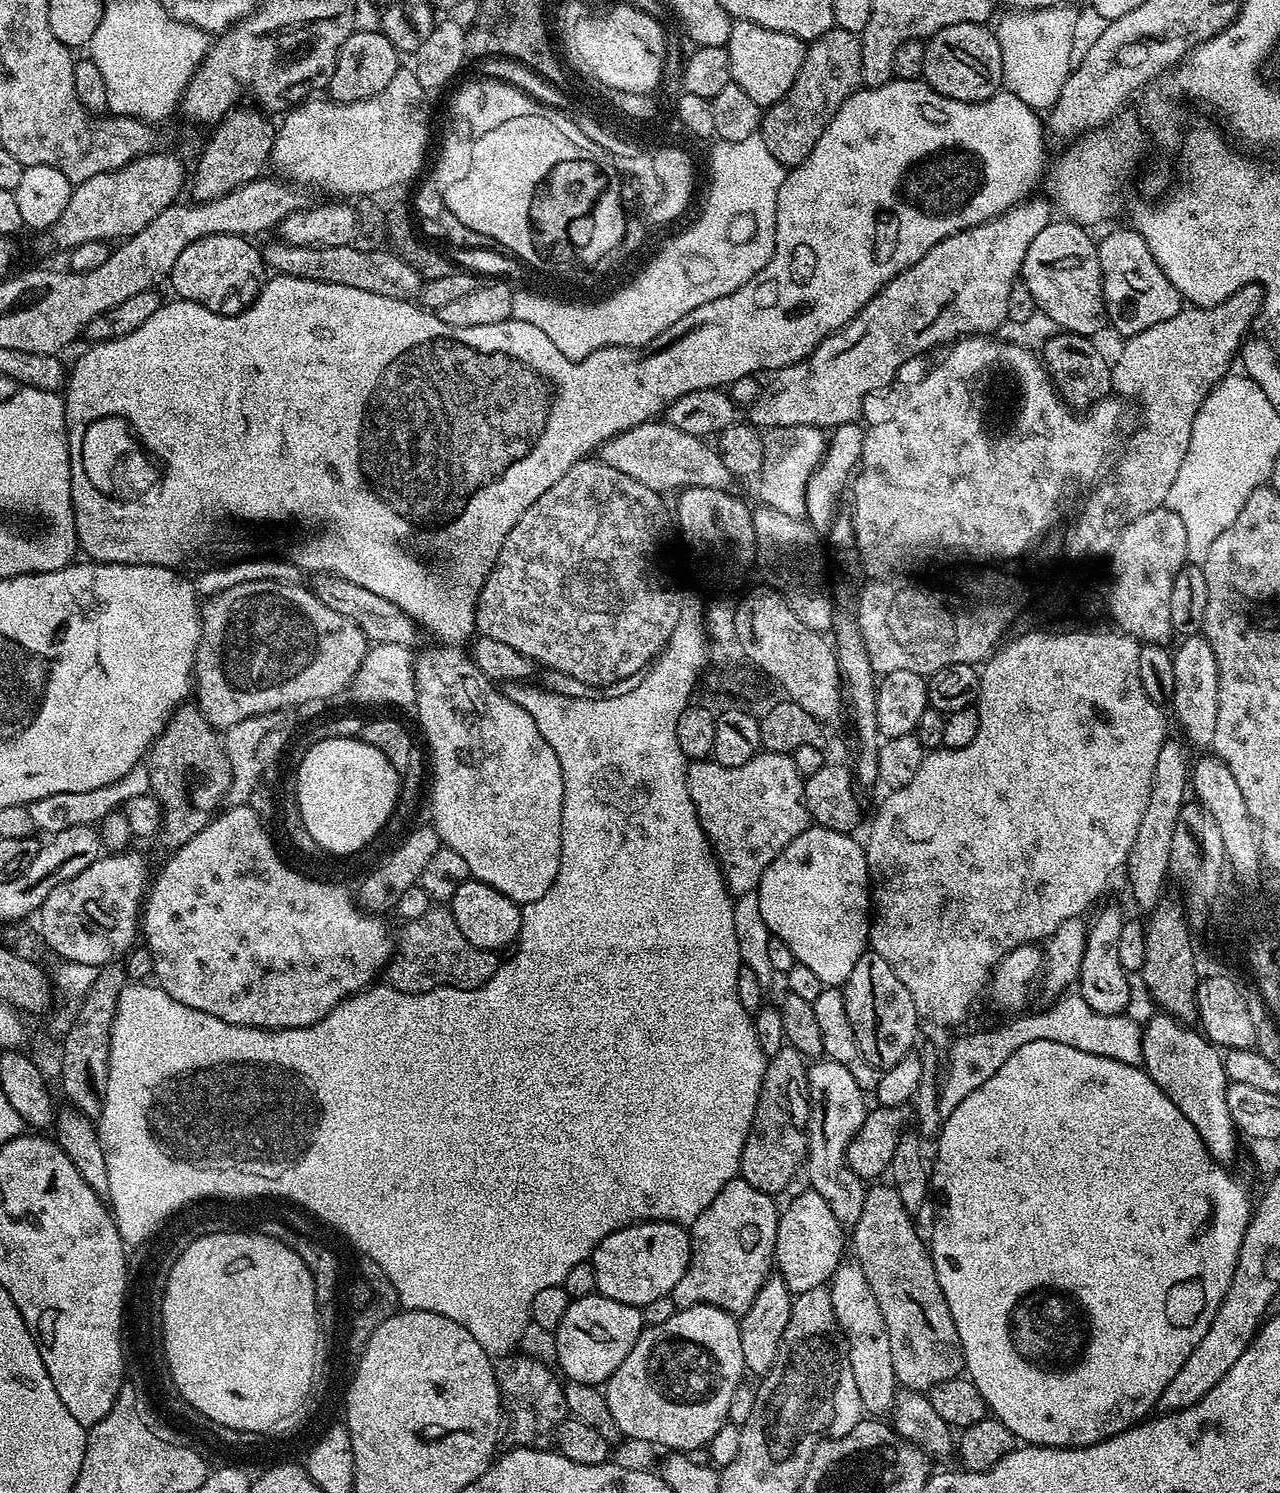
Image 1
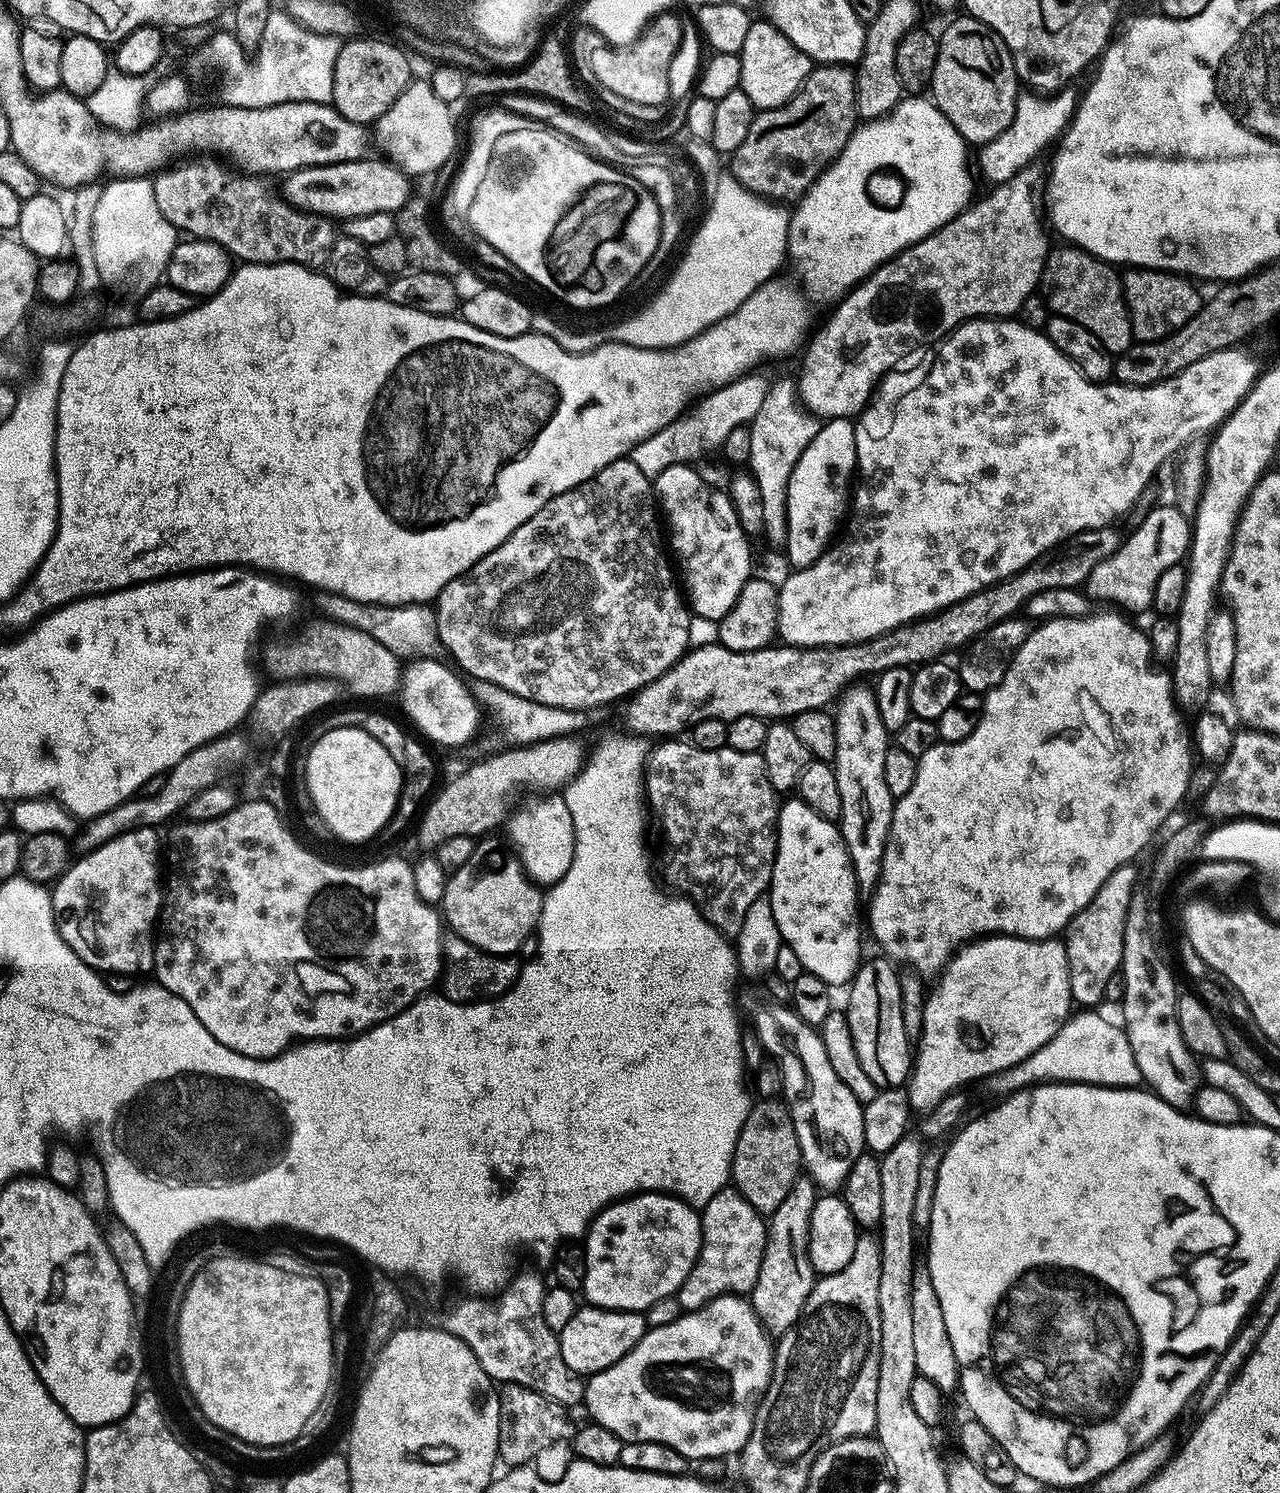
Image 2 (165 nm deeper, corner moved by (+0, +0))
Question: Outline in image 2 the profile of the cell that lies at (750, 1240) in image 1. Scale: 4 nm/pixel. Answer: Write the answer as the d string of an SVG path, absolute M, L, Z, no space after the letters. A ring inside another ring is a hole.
M729 1186L723 1188L718 1194L714 1194L714 1198L710 1198L710 1202L706 1202L706 1206L700 1212L700 1229L702 1230L702 1242L700 1243L700 1253L694 1262L694 1266L690 1270L690 1274L686 1278L686 1282L682 1282L682 1286L676 1292L676 1300L680 1303L681 1309L684 1312L693 1312L703 1306L709 1304L714 1298L719 1296L744 1296L751 1293L752 1287L758 1282L758 1270L762 1266L762 1258L764 1257L764 1247L766 1246L766 1238L768 1237L768 1229L766 1227L766 1220L761 1213L754 1210L754 1206L750 1206L750 1202L746 1202L746 1198L742 1198L742 1194L737 1192L735 1187Z

